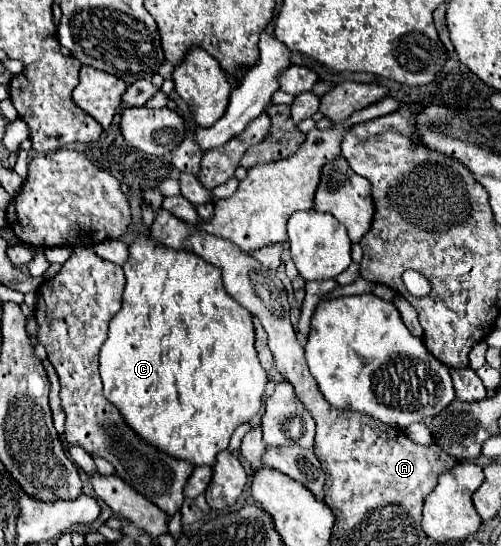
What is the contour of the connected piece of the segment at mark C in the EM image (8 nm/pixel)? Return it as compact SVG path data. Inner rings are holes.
M139 234L133 244L129 246L129 260L123 264L123 272L125 272L125 292L123 292L123 308L111 318L109 322L109 338L101 348L101 358L99 358L99 370L101 370L101 378L103 378L103 388L105 388L105 398L109 402L113 402L123 418L127 418L127 424L145 440L151 442L155 446L159 446L159 450L175 456L175 458L183 458L193 462L195 466L211 466L215 464L215 456L223 450L227 450L229 440L233 430L239 424L251 422L251 418L259 412L261 408L261 398L265 392L265 384L267 384L267 372L263 370L263 366L259 364L257 358L257 350L255 350L255 330L253 330L253 322L251 322L251 312L243 306L239 306L223 288L223 280L221 280L221 270L215 268L213 264L205 262L203 258L199 258L193 252L187 250L171 250L167 246L159 246L159 242L155 242L149 234Z

